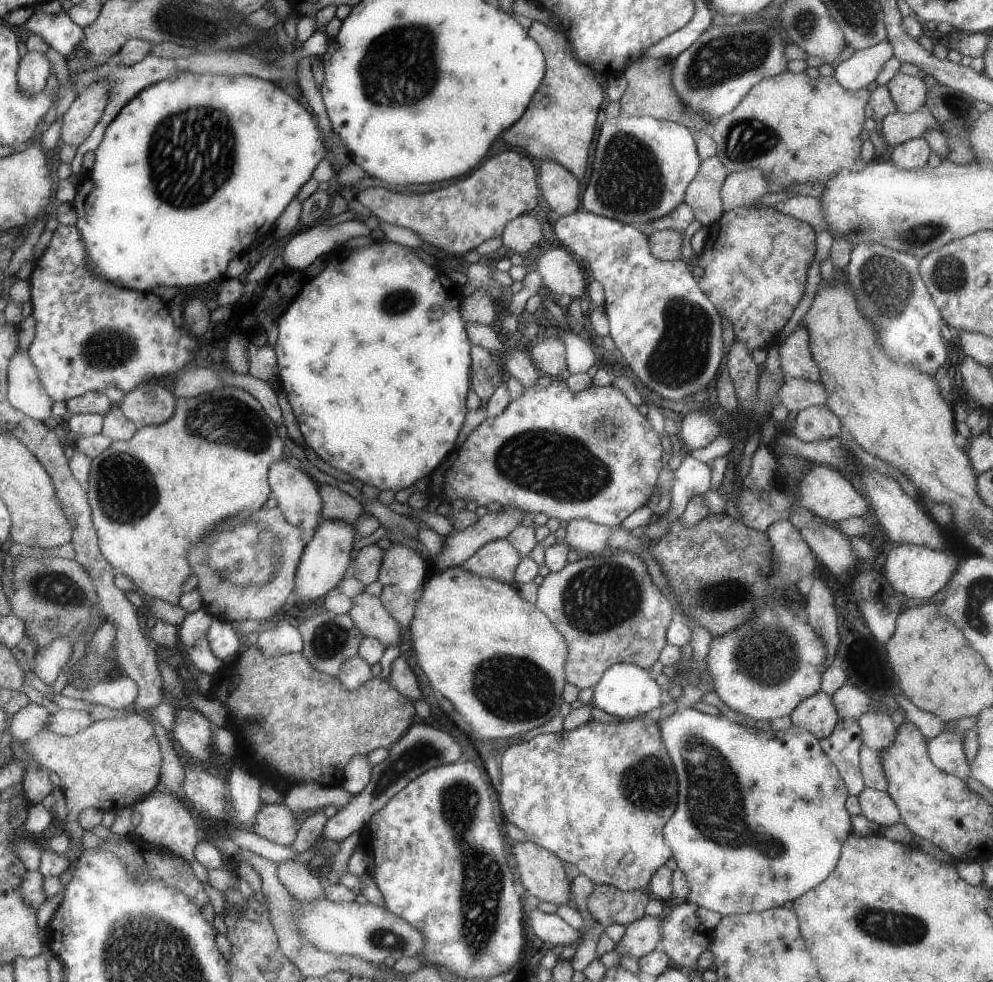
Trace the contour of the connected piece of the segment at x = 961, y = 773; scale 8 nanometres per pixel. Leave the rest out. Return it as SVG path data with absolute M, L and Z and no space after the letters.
M960 719L946 722L946 724L948 724L948 730L942 730L938 736L930 740L930 756L942 772L956 776L963 781L968 780L970 766L966 752L964 752L962 736L972 722L968 719Z

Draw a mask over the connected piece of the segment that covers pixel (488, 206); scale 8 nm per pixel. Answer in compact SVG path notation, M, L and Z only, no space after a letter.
M504 152L488 158L486 164L458 184L436 192L416 196L384 187L366 187L355 195L355 199L379 220L414 230L424 243L436 246L446 254L463 257L485 240L501 238L507 225L517 216L536 208L538 196L538 174L532 160L518 152Z

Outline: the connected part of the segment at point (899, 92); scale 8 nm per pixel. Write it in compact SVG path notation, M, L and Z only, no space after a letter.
M900 72L887 85L898 111L911 113L924 107L928 98L928 85L922 76L916 77Z

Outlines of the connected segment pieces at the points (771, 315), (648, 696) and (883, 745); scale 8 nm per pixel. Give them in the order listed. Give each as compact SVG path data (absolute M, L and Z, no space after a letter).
M758 204L724 212L716 224L711 224L708 228L708 242L696 263L704 270L704 274L699 278L702 280L702 292L706 292L706 296L710 296L714 304L718 304L718 308L722 308L722 316L726 316L726 320L736 330L735 340L744 342L746 348L753 351L756 348L768 347L770 336L775 338L786 326L788 318L802 300L808 268L815 254L816 232L810 224L774 207Z
M616 663L605 672L604 676L593 688L594 697L591 706L619 716L622 720L630 720L648 713L664 704L660 686L648 676L646 669L628 663Z
M868 710L857 719L862 729L863 744L879 752L894 744L898 723L888 712Z

